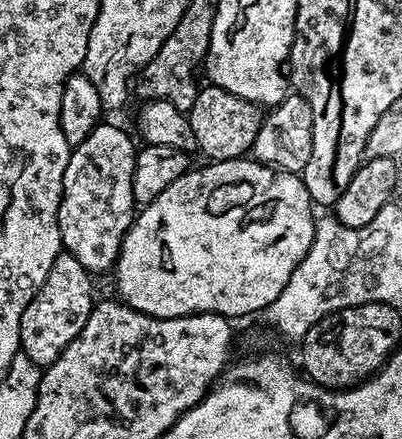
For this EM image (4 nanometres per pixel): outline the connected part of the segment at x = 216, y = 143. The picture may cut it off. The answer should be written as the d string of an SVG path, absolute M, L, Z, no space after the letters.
M213 86L199 87L196 102L192 102L189 113L192 134L196 134L197 151L206 155L207 161L241 160L253 149L256 134L262 125L263 109L257 104L248 102L244 98L236 98L236 94L228 94L224 90Z

